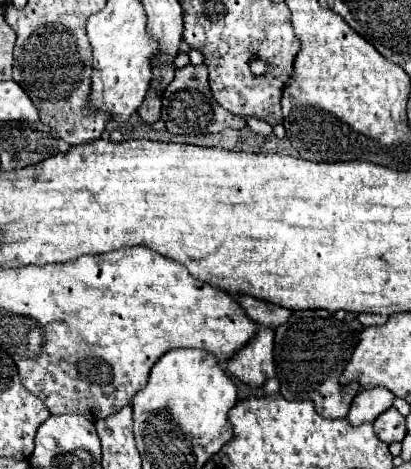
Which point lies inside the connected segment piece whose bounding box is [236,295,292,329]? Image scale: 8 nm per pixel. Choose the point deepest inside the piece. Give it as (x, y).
(262, 312)

